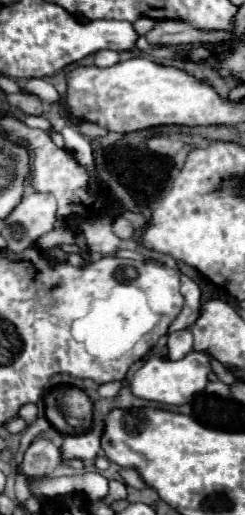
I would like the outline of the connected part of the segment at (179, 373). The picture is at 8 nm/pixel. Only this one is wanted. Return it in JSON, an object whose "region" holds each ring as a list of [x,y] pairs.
{"region":[[[192,351],[180,361],[170,361],[162,357],[150,357],[132,377],[130,389],[136,397],[146,399],[146,401],[156,401],[164,405],[184,405],[188,403],[196,393],[202,393],[206,383],[208,383],[208,373],[210,373],[210,355]]]}

